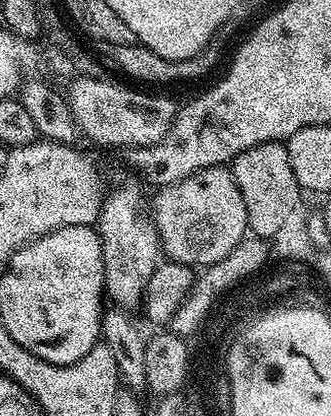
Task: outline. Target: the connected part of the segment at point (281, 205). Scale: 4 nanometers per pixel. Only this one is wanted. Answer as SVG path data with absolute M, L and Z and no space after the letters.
M269 141L244 151L232 162L232 172L240 195L244 195L246 223L253 236L263 239L277 238L280 227L299 208L300 188L292 173L289 151L280 141Z

